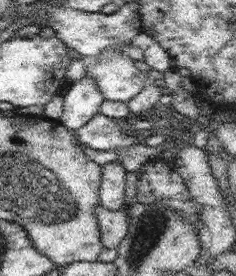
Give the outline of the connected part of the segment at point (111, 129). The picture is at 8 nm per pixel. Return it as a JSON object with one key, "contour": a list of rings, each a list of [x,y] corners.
{"contour":[[[101,112],[74,132],[82,146],[95,150],[114,150],[137,144],[133,132],[120,120],[109,118]]]}

